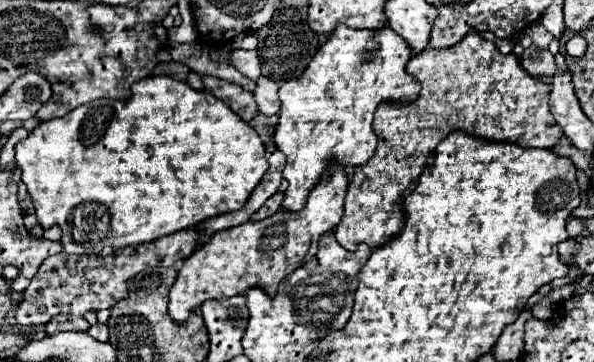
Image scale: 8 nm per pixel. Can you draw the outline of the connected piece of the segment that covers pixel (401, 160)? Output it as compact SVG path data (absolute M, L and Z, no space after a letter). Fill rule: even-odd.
M471 31L461 43L449 49L429 47L427 51L415 55L407 63L407 73L421 83L419 99L413 103L385 103L377 109L373 121L373 129L377 135L375 155L367 165L355 169L349 183L349 191L345 197L345 215L335 229L337 241L349 251L355 251L359 243L367 243L371 249L377 249L397 237L399 231L403 231L403 197L409 191L411 183L417 185L421 171L427 167L429 155L451 131L465 131L487 141L517 143L519 147L537 149L553 149L563 137L561 127L555 123L549 111L549 87L543 85L541 79L531 77L521 67L515 55L501 55L495 43L481 39L475 31Z

